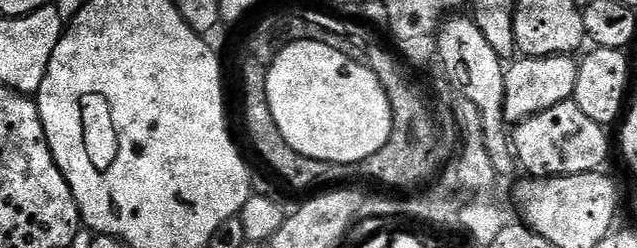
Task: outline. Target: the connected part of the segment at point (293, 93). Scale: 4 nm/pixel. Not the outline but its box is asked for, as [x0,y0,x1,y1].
[263,38,393,166]

